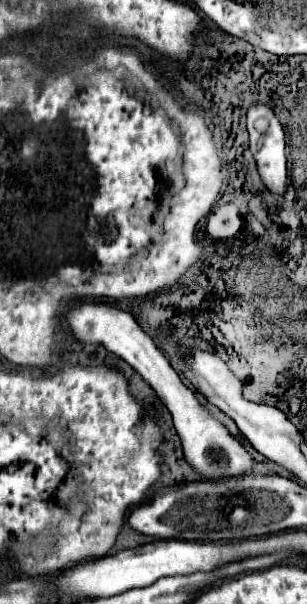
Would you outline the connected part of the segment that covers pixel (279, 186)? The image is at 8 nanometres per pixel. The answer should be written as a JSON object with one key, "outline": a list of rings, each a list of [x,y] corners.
{"outline":[[[263,101],[249,105],[247,131],[251,137],[251,151],[255,155],[263,183],[273,193],[285,193],[287,185],[285,135],[279,117],[273,113],[271,105]]]}

